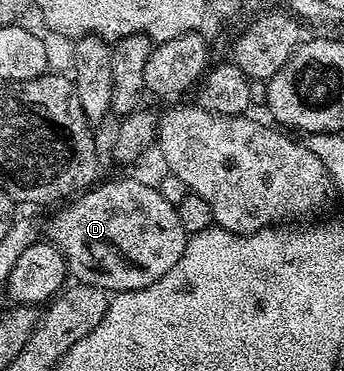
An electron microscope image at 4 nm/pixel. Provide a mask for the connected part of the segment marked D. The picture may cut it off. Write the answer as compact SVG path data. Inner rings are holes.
M111 179L83 191L65 205L58 215L50 217L51 227L46 236L63 252L66 268L76 282L103 288L110 293L141 291L147 285L160 282L185 255L189 234L179 222L175 204L166 201L156 186L149 184L148 187L137 179Z

